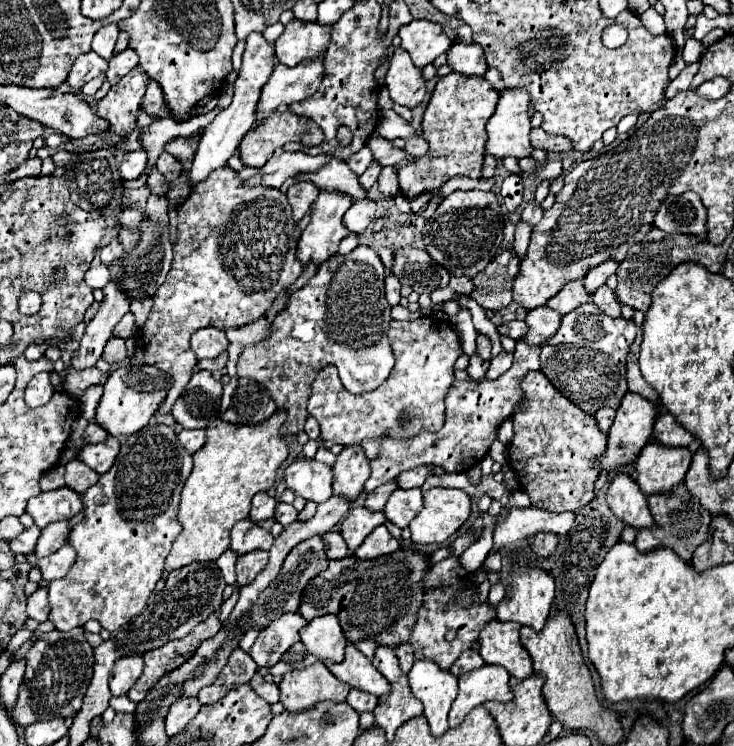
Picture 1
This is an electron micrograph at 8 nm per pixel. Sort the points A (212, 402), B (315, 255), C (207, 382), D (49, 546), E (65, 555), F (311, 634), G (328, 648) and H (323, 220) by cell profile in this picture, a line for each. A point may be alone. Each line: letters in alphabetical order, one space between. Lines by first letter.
A C
B H
D
E
F G

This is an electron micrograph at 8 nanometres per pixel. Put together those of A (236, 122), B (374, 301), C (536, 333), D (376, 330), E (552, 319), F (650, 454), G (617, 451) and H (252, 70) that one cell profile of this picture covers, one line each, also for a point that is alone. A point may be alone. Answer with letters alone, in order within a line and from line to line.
A H
B D
C E
F
G

